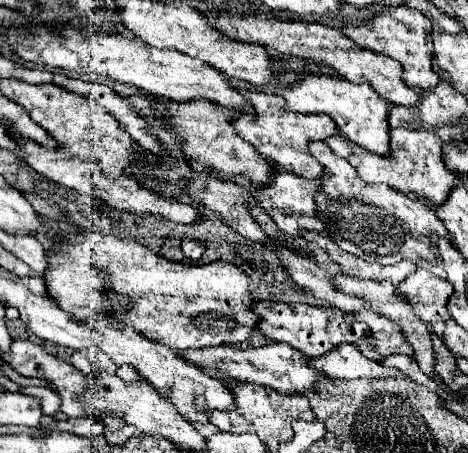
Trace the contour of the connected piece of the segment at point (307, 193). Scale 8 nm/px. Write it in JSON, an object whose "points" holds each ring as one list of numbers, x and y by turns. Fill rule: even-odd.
{"points":[[274,166,274,180,268,186,260,188,260,192,256,194,256,202,260,204,260,208,264,208,264,212,278,224,278,228,284,234,300,238,302,230,312,230,318,234,326,232,324,224,316,214,316,194,320,194,320,184,316,180,306,180,280,166]]}

